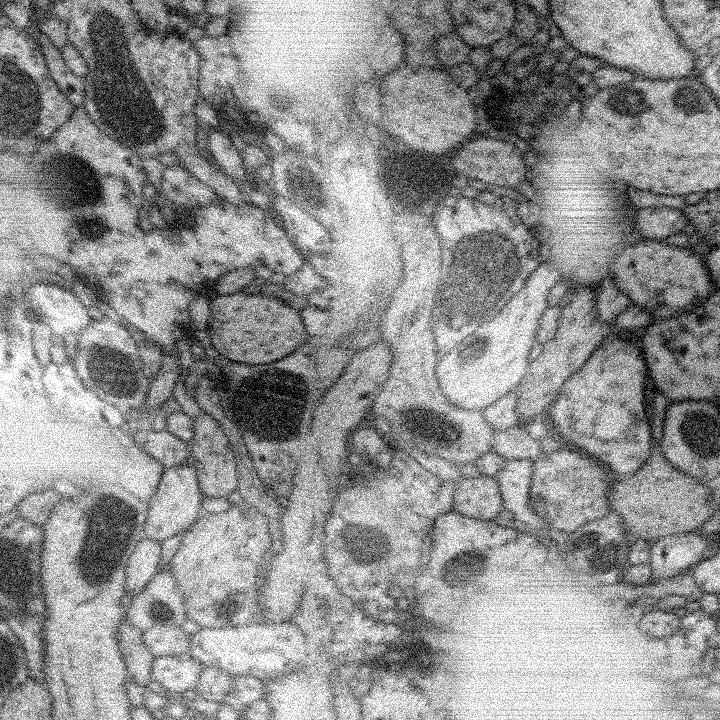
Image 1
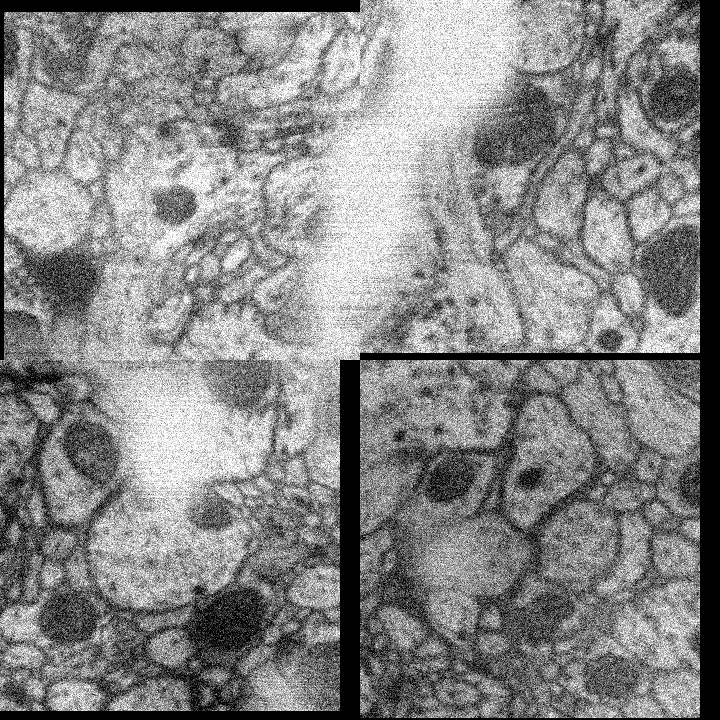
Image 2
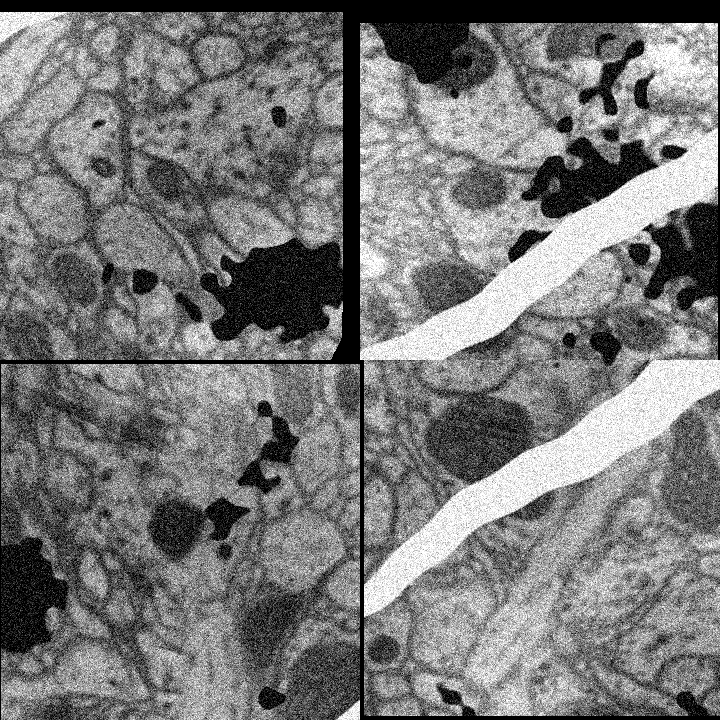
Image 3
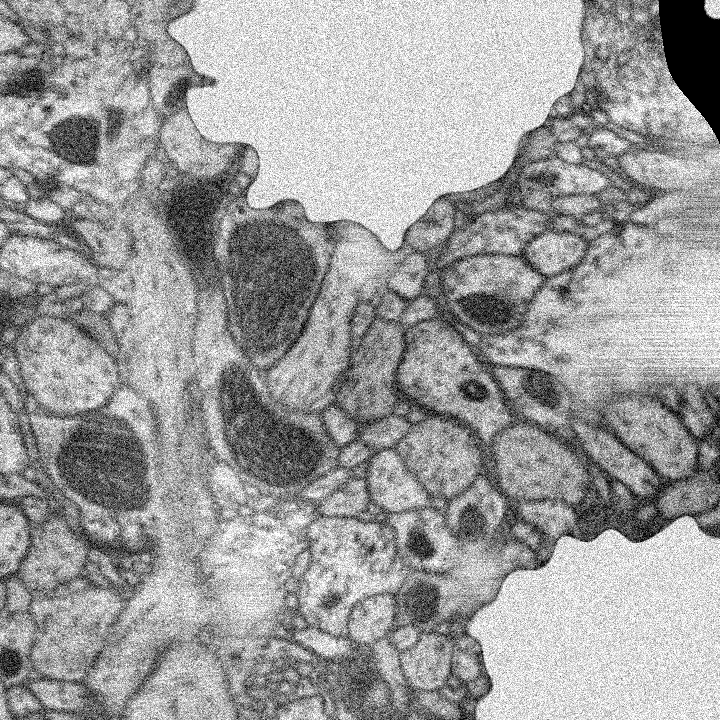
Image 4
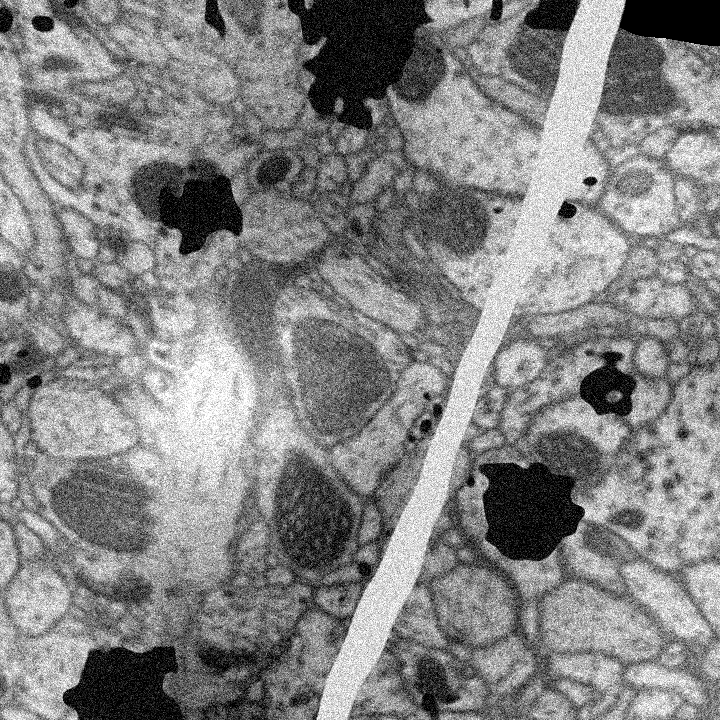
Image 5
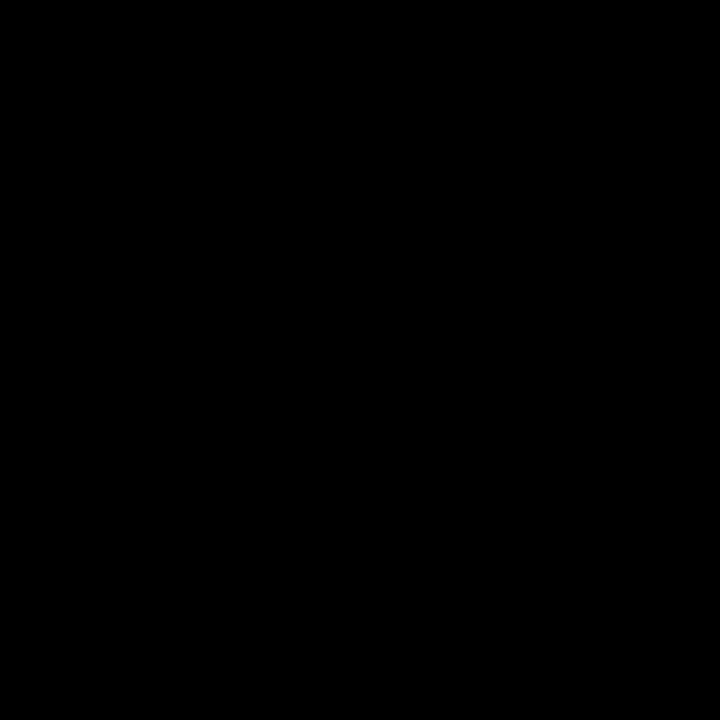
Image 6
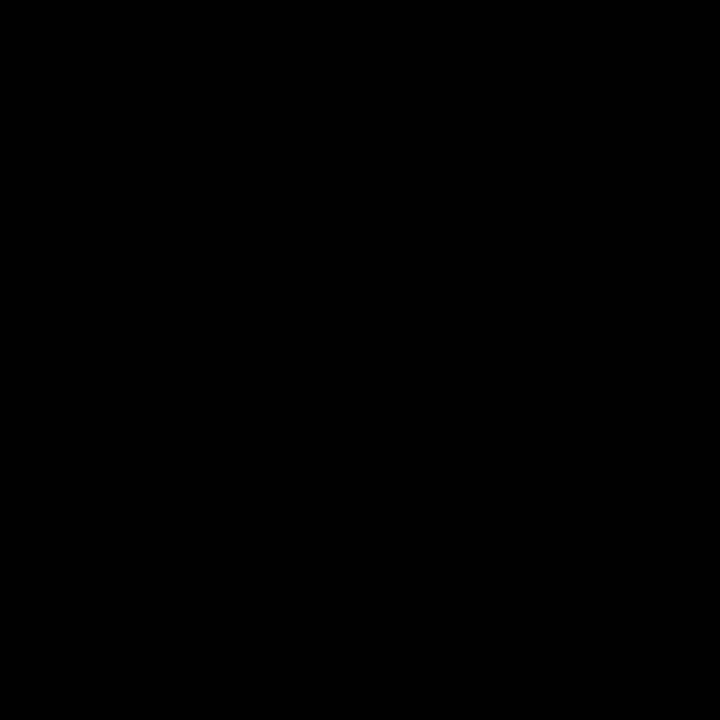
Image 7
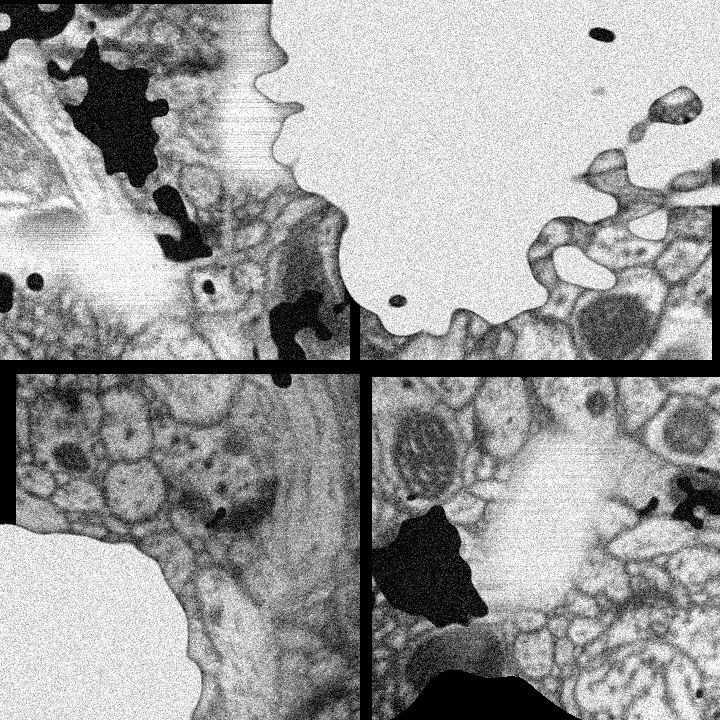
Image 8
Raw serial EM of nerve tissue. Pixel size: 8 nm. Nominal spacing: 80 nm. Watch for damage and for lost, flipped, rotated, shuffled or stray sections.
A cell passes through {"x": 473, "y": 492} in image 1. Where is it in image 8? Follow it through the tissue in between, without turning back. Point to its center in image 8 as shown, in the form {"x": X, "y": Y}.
{"x": 461, "y": 509}

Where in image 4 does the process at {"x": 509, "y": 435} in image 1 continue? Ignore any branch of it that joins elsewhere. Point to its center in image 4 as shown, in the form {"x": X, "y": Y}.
{"x": 385, "y": 433}

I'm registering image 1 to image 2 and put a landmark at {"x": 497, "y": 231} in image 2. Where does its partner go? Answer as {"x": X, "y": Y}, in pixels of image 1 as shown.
{"x": 273, "y": 508}

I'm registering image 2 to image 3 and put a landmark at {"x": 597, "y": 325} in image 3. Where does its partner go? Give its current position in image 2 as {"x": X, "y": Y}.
{"x": 109, "y": 617}

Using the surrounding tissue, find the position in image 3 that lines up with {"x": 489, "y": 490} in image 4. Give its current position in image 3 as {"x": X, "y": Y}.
{"x": 92, "y": 251}

